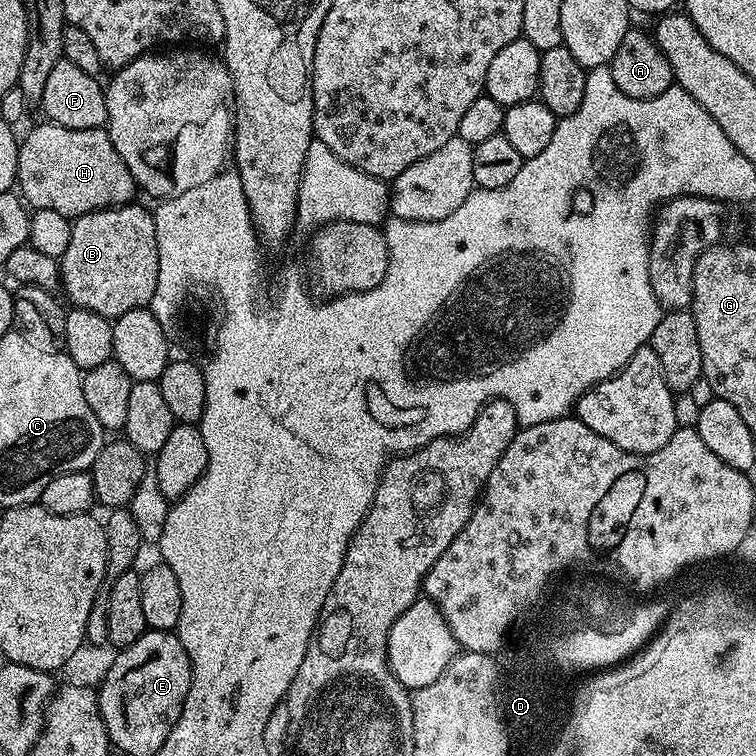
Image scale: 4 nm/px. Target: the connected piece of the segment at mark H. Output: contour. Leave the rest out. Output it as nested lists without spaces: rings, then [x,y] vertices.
[[[43,123],[30,129],[28,137],[19,141],[16,184],[19,195],[33,209],[58,210],[58,214],[75,218],[103,208],[118,208],[137,195],[134,178],[104,128],[70,130]]]

